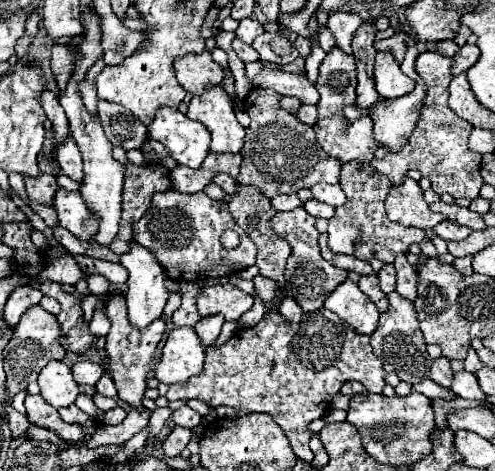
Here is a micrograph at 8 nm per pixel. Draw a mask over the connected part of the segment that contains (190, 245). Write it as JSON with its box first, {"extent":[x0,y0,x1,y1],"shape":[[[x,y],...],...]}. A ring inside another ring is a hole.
{"extent":[134,189,256,281],"shape":[[[172,189],[164,193],[154,193],[150,209],[140,221],[134,223],[134,241],[154,251],[158,257],[174,257],[174,245],[184,245],[184,281],[222,277],[218,275],[222,273],[218,269],[238,271],[254,265],[256,259],[256,245],[246,235],[246,231],[242,231],[234,223],[224,203],[212,201],[206,193],[184,195]],[[226,229],[234,229],[240,235],[240,247],[234,251],[226,251],[220,243],[220,235]]]}

